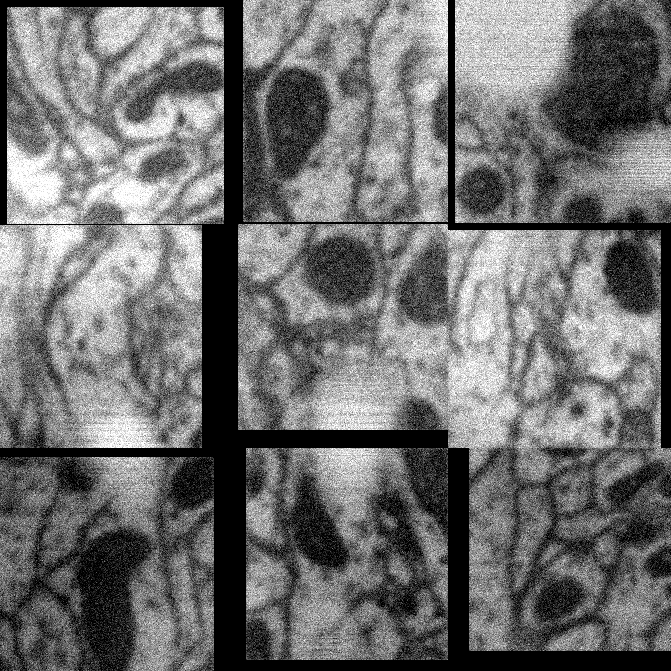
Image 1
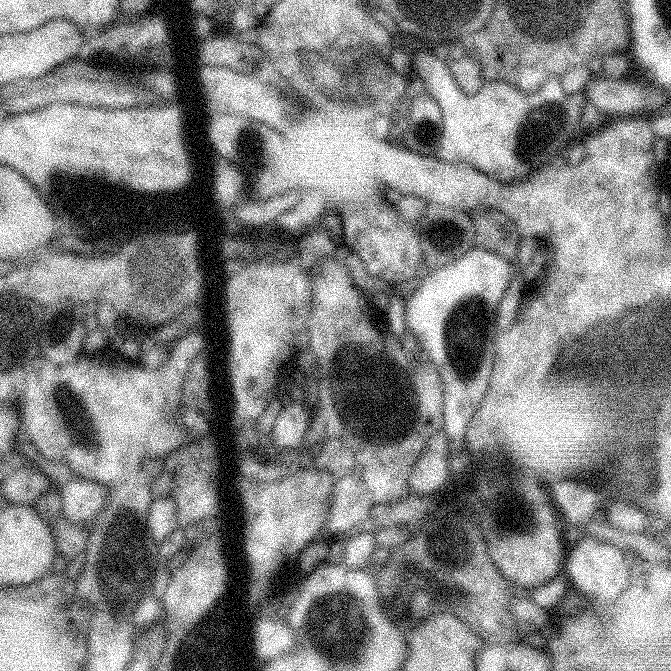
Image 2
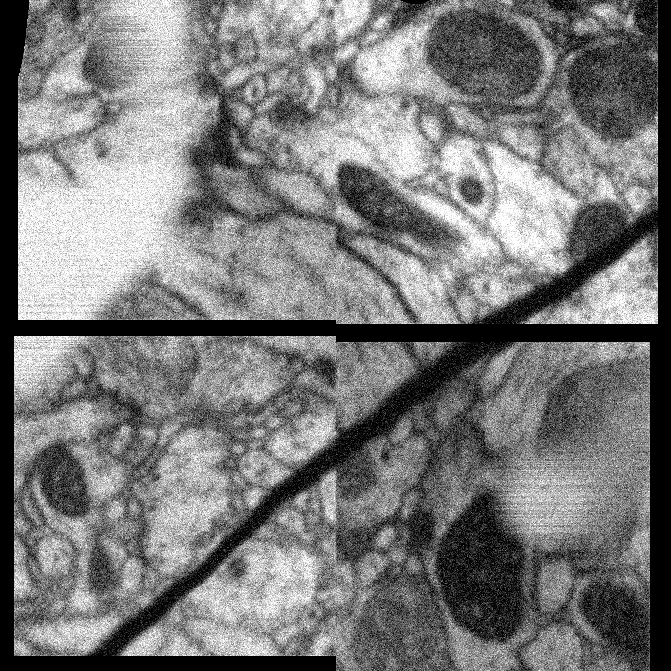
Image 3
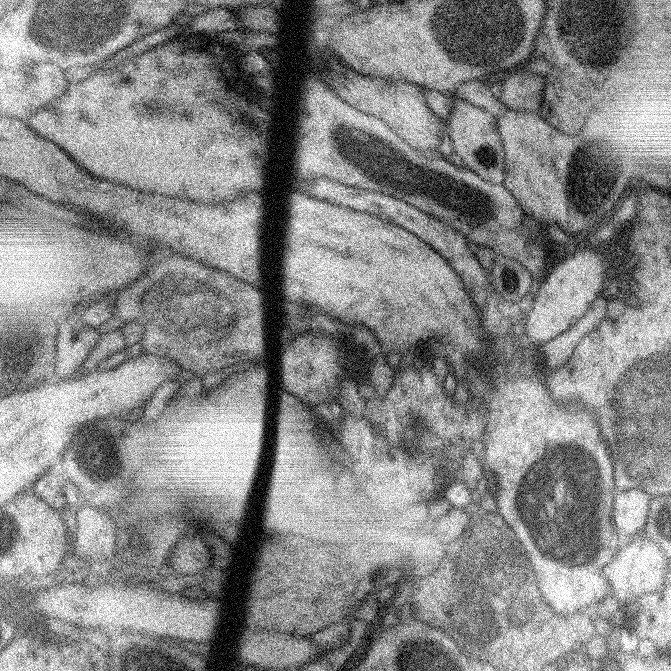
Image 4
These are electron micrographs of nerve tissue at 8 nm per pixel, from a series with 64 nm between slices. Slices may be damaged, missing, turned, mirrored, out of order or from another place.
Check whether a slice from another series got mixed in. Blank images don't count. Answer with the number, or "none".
1

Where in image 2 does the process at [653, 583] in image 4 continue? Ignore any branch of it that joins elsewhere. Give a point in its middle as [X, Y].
[597, 572]

